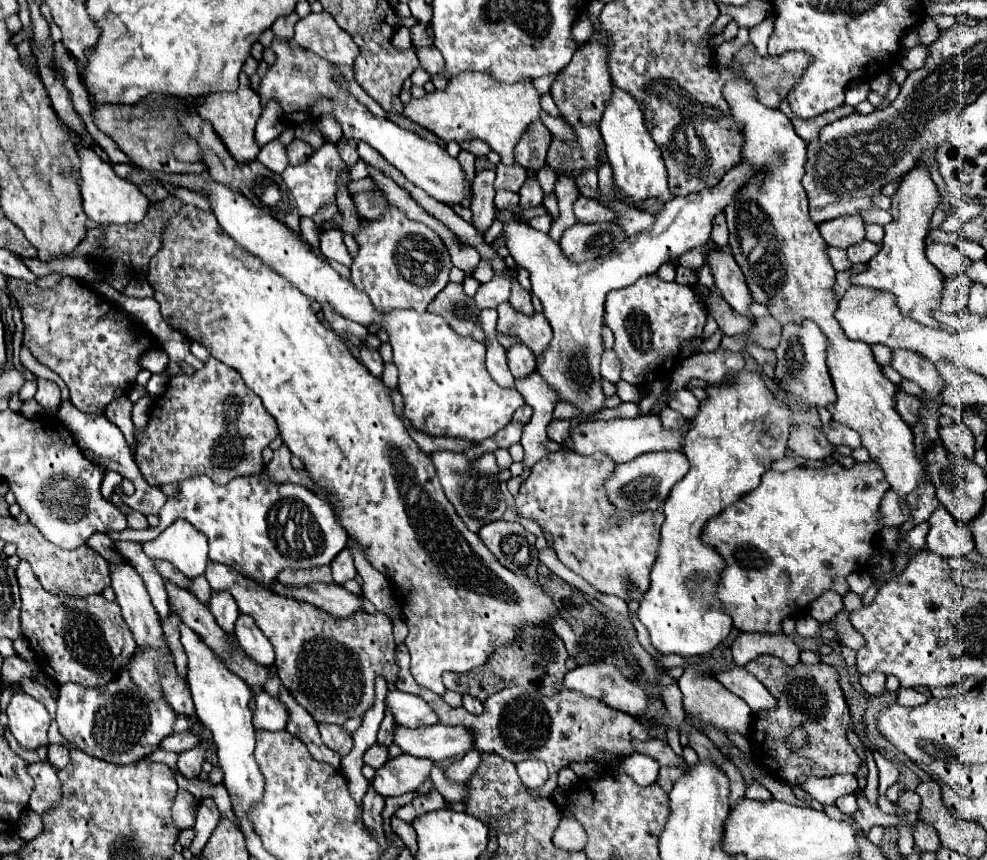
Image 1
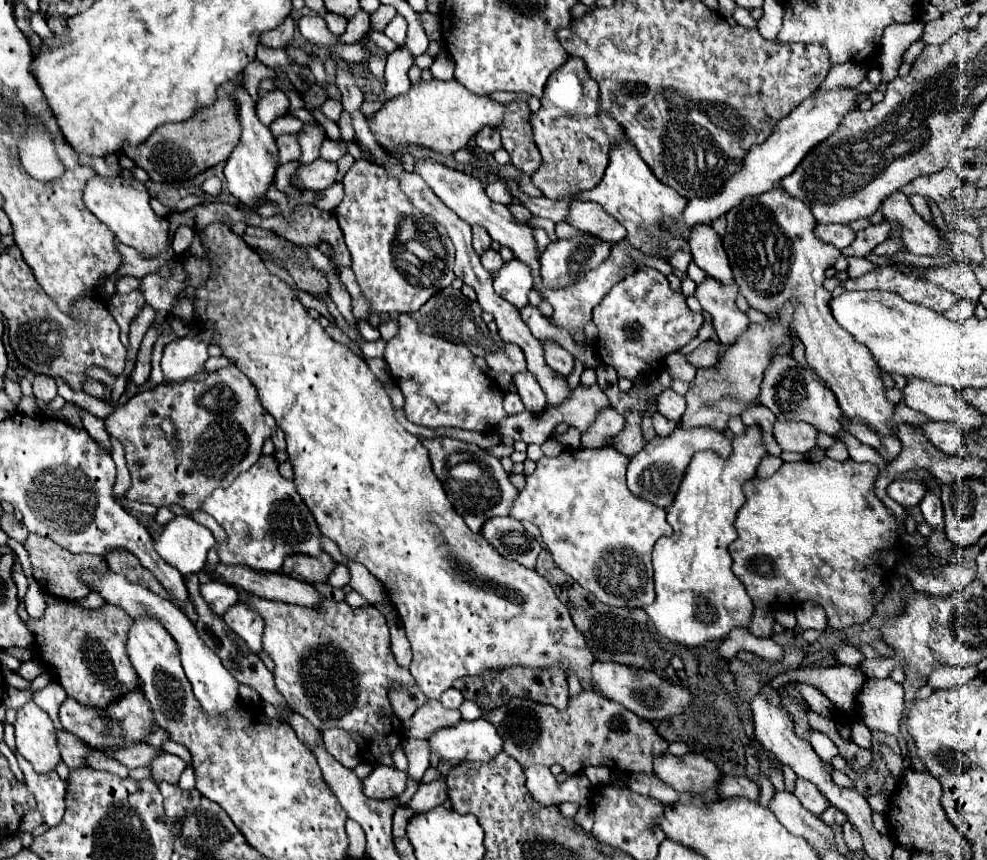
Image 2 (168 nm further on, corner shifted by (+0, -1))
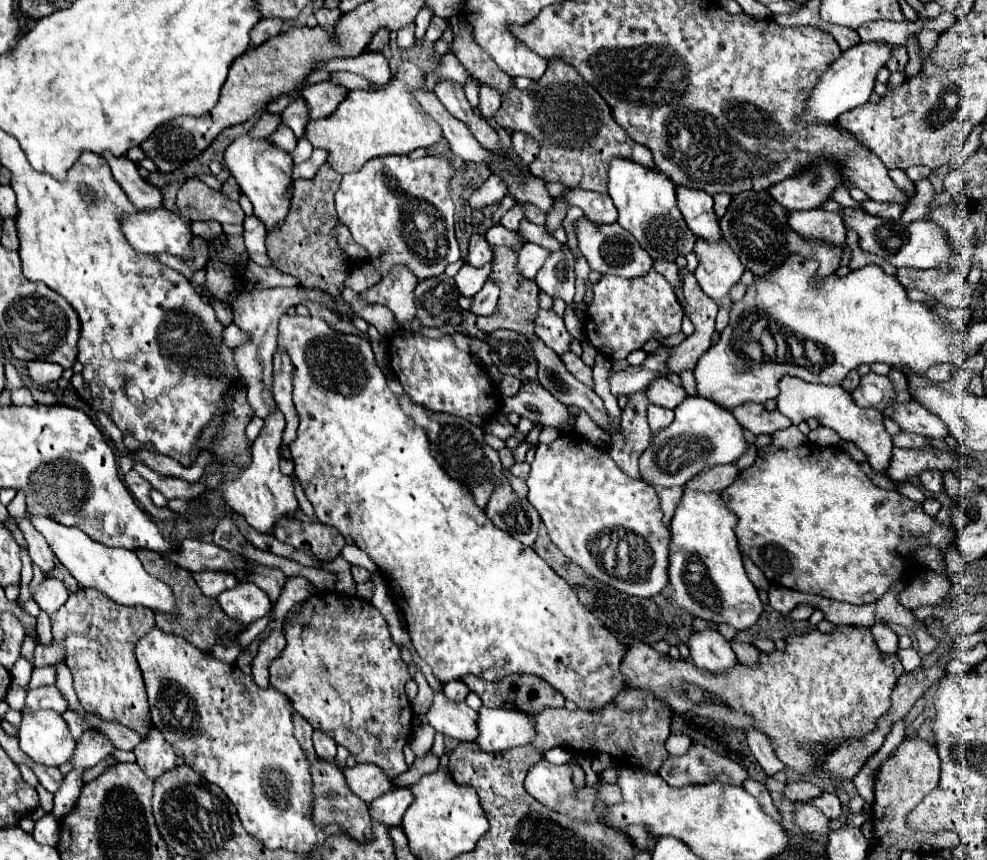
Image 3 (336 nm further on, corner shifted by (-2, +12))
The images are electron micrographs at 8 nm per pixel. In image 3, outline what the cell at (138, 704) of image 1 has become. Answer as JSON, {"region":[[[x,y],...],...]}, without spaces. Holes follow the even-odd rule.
{"region":[[[47,685],[39,689],[27,691],[27,709],[53,709],[57,713],[69,711],[69,701],[63,697],[63,693],[57,689],[57,685]]]}

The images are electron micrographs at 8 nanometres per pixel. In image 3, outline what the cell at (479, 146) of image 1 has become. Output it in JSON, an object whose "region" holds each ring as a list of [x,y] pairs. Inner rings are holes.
{"region":[[[483,85],[481,91],[479,91],[479,113],[485,117],[485,119],[493,119],[495,117],[495,111],[501,107],[501,97],[499,93],[489,87],[489,85]]]}

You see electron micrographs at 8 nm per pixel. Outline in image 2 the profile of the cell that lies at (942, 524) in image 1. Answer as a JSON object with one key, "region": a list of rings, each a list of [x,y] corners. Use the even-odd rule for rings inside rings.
{"region":[[[927,492],[921,500],[921,512],[925,516],[925,522],[933,526],[933,530],[943,530],[943,506],[935,492]]]}

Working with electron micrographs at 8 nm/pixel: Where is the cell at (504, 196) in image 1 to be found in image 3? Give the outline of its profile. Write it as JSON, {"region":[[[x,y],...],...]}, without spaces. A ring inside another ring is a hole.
{"region":[[[525,203],[525,205],[523,205],[523,211],[525,211],[525,219],[527,219],[527,221],[537,223],[537,225],[545,225],[545,213],[543,213],[539,207],[535,207],[535,205],[531,205],[531,203]]]}

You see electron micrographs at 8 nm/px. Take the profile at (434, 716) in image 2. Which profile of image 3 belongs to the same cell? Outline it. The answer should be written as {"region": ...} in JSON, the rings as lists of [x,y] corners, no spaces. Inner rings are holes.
{"region":[[[441,689],[433,691],[433,703],[425,717],[435,731],[447,737],[459,741],[473,741],[477,737],[477,711],[467,707],[467,703],[447,699]]]}

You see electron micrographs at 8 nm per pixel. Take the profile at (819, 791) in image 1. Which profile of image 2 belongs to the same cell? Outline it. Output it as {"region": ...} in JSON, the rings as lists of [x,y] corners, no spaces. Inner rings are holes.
{"region":[[[797,780],[795,784],[795,792],[797,800],[803,804],[803,808],[807,808],[813,814],[821,814],[825,812],[825,808],[829,806],[829,802],[825,800],[825,796],[821,796],[821,792],[817,792],[817,788],[813,788],[813,784],[809,784],[809,780]]]}

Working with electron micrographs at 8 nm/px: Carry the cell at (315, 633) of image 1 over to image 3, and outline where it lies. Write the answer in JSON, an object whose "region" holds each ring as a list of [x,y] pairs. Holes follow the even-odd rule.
{"region":[[[323,593],[301,603],[291,621],[285,621],[283,633],[287,647],[269,667],[271,685],[289,697],[293,707],[313,725],[313,729],[329,733],[339,745],[351,751],[357,763],[375,763],[395,783],[395,777],[409,769],[403,759],[403,745],[411,735],[413,721],[411,703],[405,693],[405,683],[411,681],[411,673],[401,659],[399,647],[389,639],[383,615],[371,601],[359,597],[349,599],[339,593]]]}

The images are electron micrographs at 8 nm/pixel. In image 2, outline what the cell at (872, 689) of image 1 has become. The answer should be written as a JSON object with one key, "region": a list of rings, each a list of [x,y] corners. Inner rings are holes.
{"region":[[[891,678],[869,680],[857,696],[859,712],[869,730],[881,730],[901,738],[899,720],[903,714],[903,686]]]}

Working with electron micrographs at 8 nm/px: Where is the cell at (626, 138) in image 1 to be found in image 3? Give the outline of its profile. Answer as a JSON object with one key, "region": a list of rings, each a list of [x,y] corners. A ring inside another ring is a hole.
{"region":[[[615,157],[609,165],[609,197],[619,211],[617,223],[627,229],[653,259],[675,261],[677,255],[693,251],[697,237],[687,231],[685,219],[677,207],[677,185],[661,171],[631,159]]]}

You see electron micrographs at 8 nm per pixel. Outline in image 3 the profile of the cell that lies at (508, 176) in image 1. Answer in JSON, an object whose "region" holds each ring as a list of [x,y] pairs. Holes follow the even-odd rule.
{"region":[[[491,175],[473,195],[471,195],[471,207],[473,209],[481,209],[485,205],[493,205],[499,203],[503,197],[507,195],[507,185],[503,183],[501,177]]]}

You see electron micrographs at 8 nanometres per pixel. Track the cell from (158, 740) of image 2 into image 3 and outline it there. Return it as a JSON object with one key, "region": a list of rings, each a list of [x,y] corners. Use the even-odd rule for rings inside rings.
{"region":[[[103,723],[99,727],[101,733],[105,733],[111,743],[117,747],[117,749],[123,749],[123,751],[133,751],[137,747],[139,741],[143,741],[143,737],[135,731],[131,731],[129,727],[121,727],[117,723]]]}

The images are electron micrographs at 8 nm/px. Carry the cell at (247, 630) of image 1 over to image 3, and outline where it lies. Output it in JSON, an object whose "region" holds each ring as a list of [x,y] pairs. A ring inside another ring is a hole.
{"region":[[[241,581],[235,589],[223,591],[217,597],[221,609],[235,621],[251,625],[271,611],[271,601],[265,591],[261,591],[251,581]]]}

